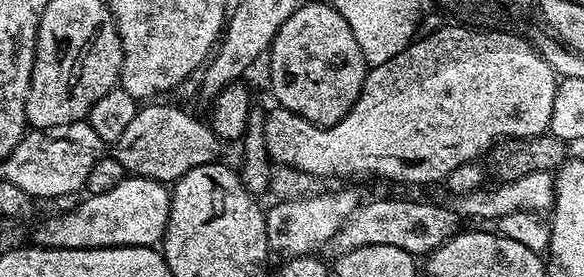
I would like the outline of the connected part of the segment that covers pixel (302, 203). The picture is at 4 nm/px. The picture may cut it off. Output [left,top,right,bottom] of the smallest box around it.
[265,189,359,257]

